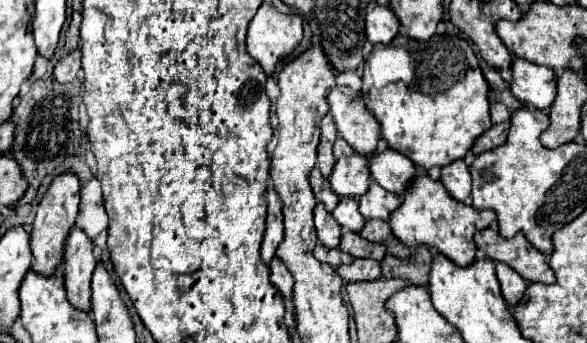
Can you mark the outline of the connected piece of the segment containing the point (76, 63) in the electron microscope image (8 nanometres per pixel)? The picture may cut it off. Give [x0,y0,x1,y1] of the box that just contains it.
[53,48,81,82]

